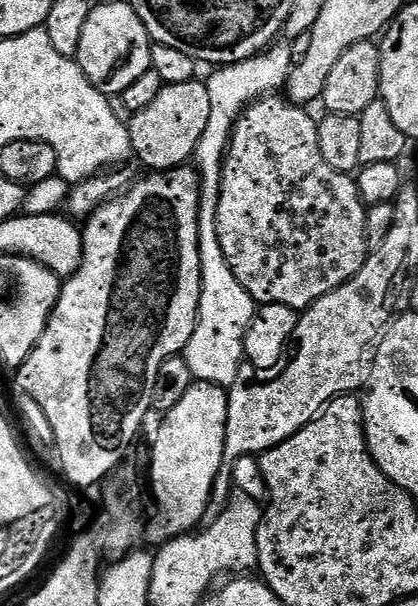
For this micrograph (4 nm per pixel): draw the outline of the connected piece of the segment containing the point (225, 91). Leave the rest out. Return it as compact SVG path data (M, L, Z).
M274 43L255 57L244 59L240 63L223 65L215 68L210 78L205 78L204 84L208 91L208 127L204 127L204 135L200 135L200 143L196 143L196 151L192 158L193 168L198 171L200 183L200 215L198 216L198 246L200 247L200 271L202 272L202 290L200 291L200 307L198 308L198 322L192 331L192 339L188 339L184 356L188 367L192 367L195 382L207 381L213 385L229 387L233 385L240 372L246 351L246 332L252 323L256 312L256 303L244 291L240 279L232 275L232 267L228 267L228 259L224 259L224 251L220 251L220 239L216 235L216 207L220 207L220 187L222 186L222 168L226 162L226 152L230 150L230 136L234 133L234 125L242 118L242 114L254 104L285 90L286 80L290 78L290 70L295 61L289 44Z

